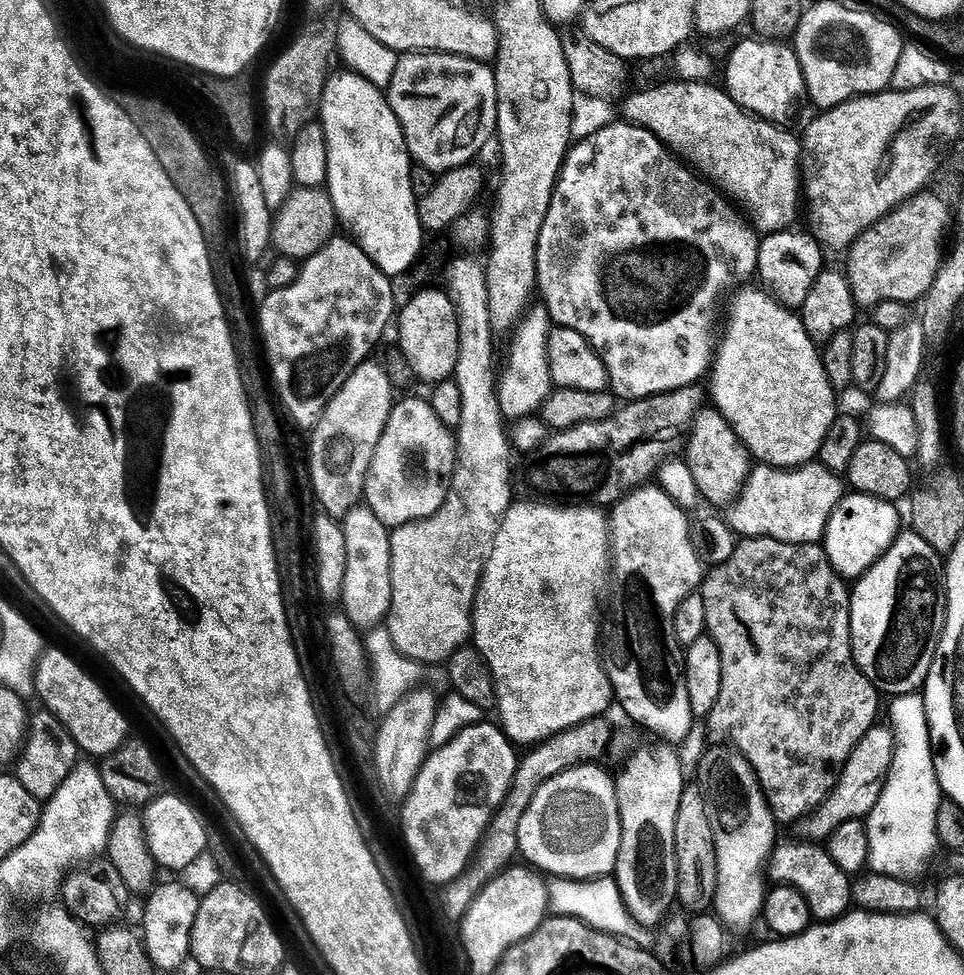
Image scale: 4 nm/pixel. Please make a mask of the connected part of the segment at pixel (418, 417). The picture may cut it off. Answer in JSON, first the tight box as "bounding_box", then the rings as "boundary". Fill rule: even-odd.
{"bounding_box":[363,396,456,529],"boundary":[[[408,396],[392,404],[388,425],[378,442],[369,474],[366,478],[363,499],[367,508],[378,517],[388,529],[401,528],[410,522],[430,518],[446,502],[448,485],[456,469],[456,437],[439,420],[427,399],[419,400]]]}

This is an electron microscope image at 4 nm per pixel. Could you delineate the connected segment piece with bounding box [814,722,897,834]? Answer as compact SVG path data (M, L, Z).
M877 723L875 728L871 728L864 735L862 742L858 742L858 746L844 764L836 789L828 796L828 801L819 812L815 813L814 821L816 820L818 831L830 834L835 828L842 826L842 822L866 818L872 813L892 769L896 746L895 731L887 723Z

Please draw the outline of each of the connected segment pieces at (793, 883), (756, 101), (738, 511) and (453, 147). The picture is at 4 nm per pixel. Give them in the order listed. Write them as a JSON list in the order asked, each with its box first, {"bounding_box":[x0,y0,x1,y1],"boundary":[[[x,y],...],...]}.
[{"bounding_box":[766,844,853,921],"boundary":[[[784,844],[781,848],[780,845],[773,847],[766,864],[766,872],[767,868],[772,875],[773,885],[796,888],[803,894],[817,921],[841,919],[853,907],[853,881],[849,873],[843,872],[823,847],[815,848],[812,844]]]},{"bounding_box":[727,38,808,125],"boundary":[[[765,38],[755,39],[744,40],[733,50],[732,57],[728,60],[727,91],[744,111],[750,112],[762,120],[769,120],[771,124],[787,125],[789,123],[787,120],[799,110],[800,103],[805,103],[808,91],[800,60],[796,56],[795,47],[788,45],[787,48],[787,43],[767,40]]]},{"bounding_box":[726,462,846,544],"boundary":[[[820,462],[791,470],[756,466],[739,496],[727,505],[726,521],[740,538],[765,536],[787,544],[820,544],[834,510],[846,495],[842,480],[841,484],[839,478]]]},{"bounding_box":[386,52,498,174],"boundary":[[[422,52],[420,53],[424,60],[411,60],[408,54],[401,55],[397,62],[397,72],[394,74],[393,82],[386,89],[388,104],[394,110],[394,114],[398,118],[398,122],[404,131],[406,138],[406,146],[411,154],[413,161],[417,165],[420,164],[428,172],[436,172],[435,174],[443,174],[460,168],[463,164],[473,163],[477,158],[476,155],[487,146],[488,143],[493,143],[496,136],[496,127],[498,126],[498,86],[496,85],[495,71],[487,63],[473,60],[466,56],[449,56],[447,52]]]}]

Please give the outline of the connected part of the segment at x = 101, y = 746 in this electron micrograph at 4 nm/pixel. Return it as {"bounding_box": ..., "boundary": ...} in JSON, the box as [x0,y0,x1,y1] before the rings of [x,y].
{"bounding_box":[35,647,129,758],"boundary":[[[49,647],[41,656],[36,667],[35,695],[47,711],[64,723],[81,753],[103,758],[117,752],[129,739],[128,720],[120,713],[119,706],[74,657],[67,656],[60,648]]]}

